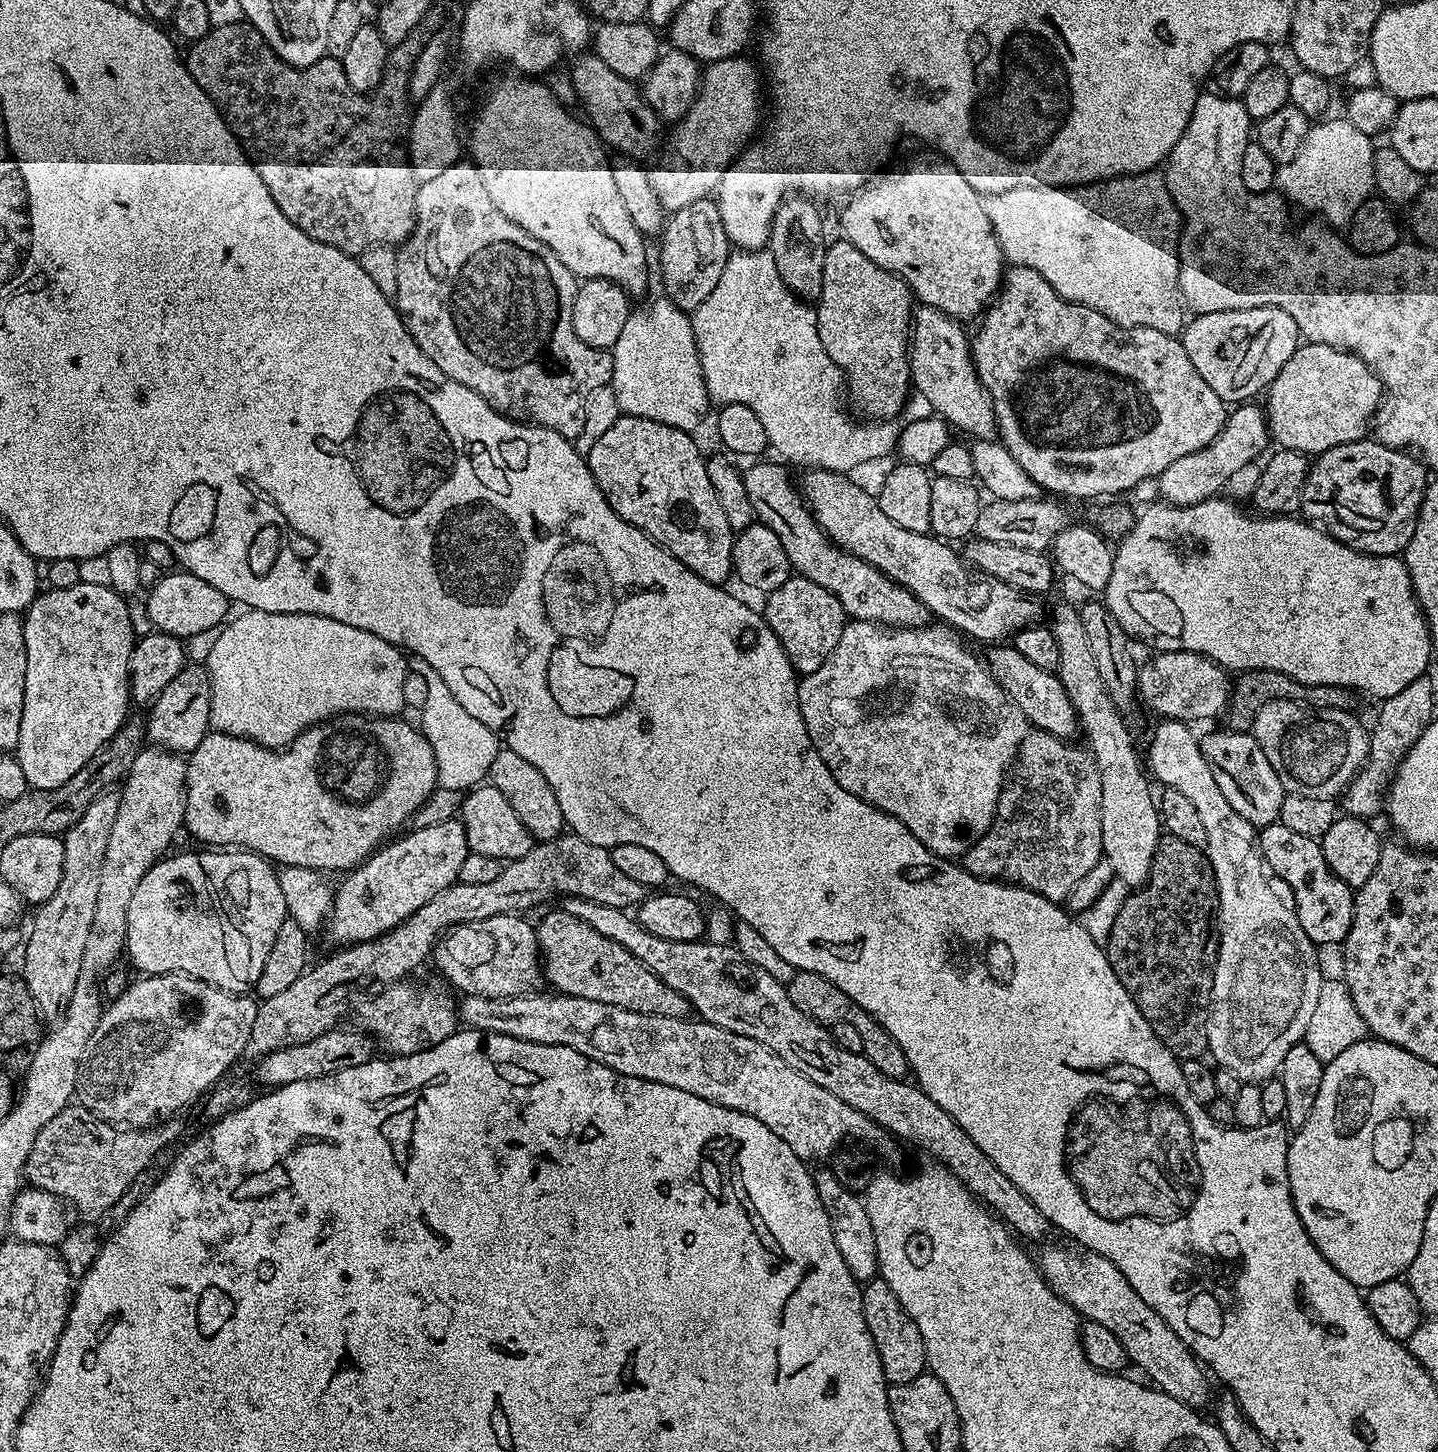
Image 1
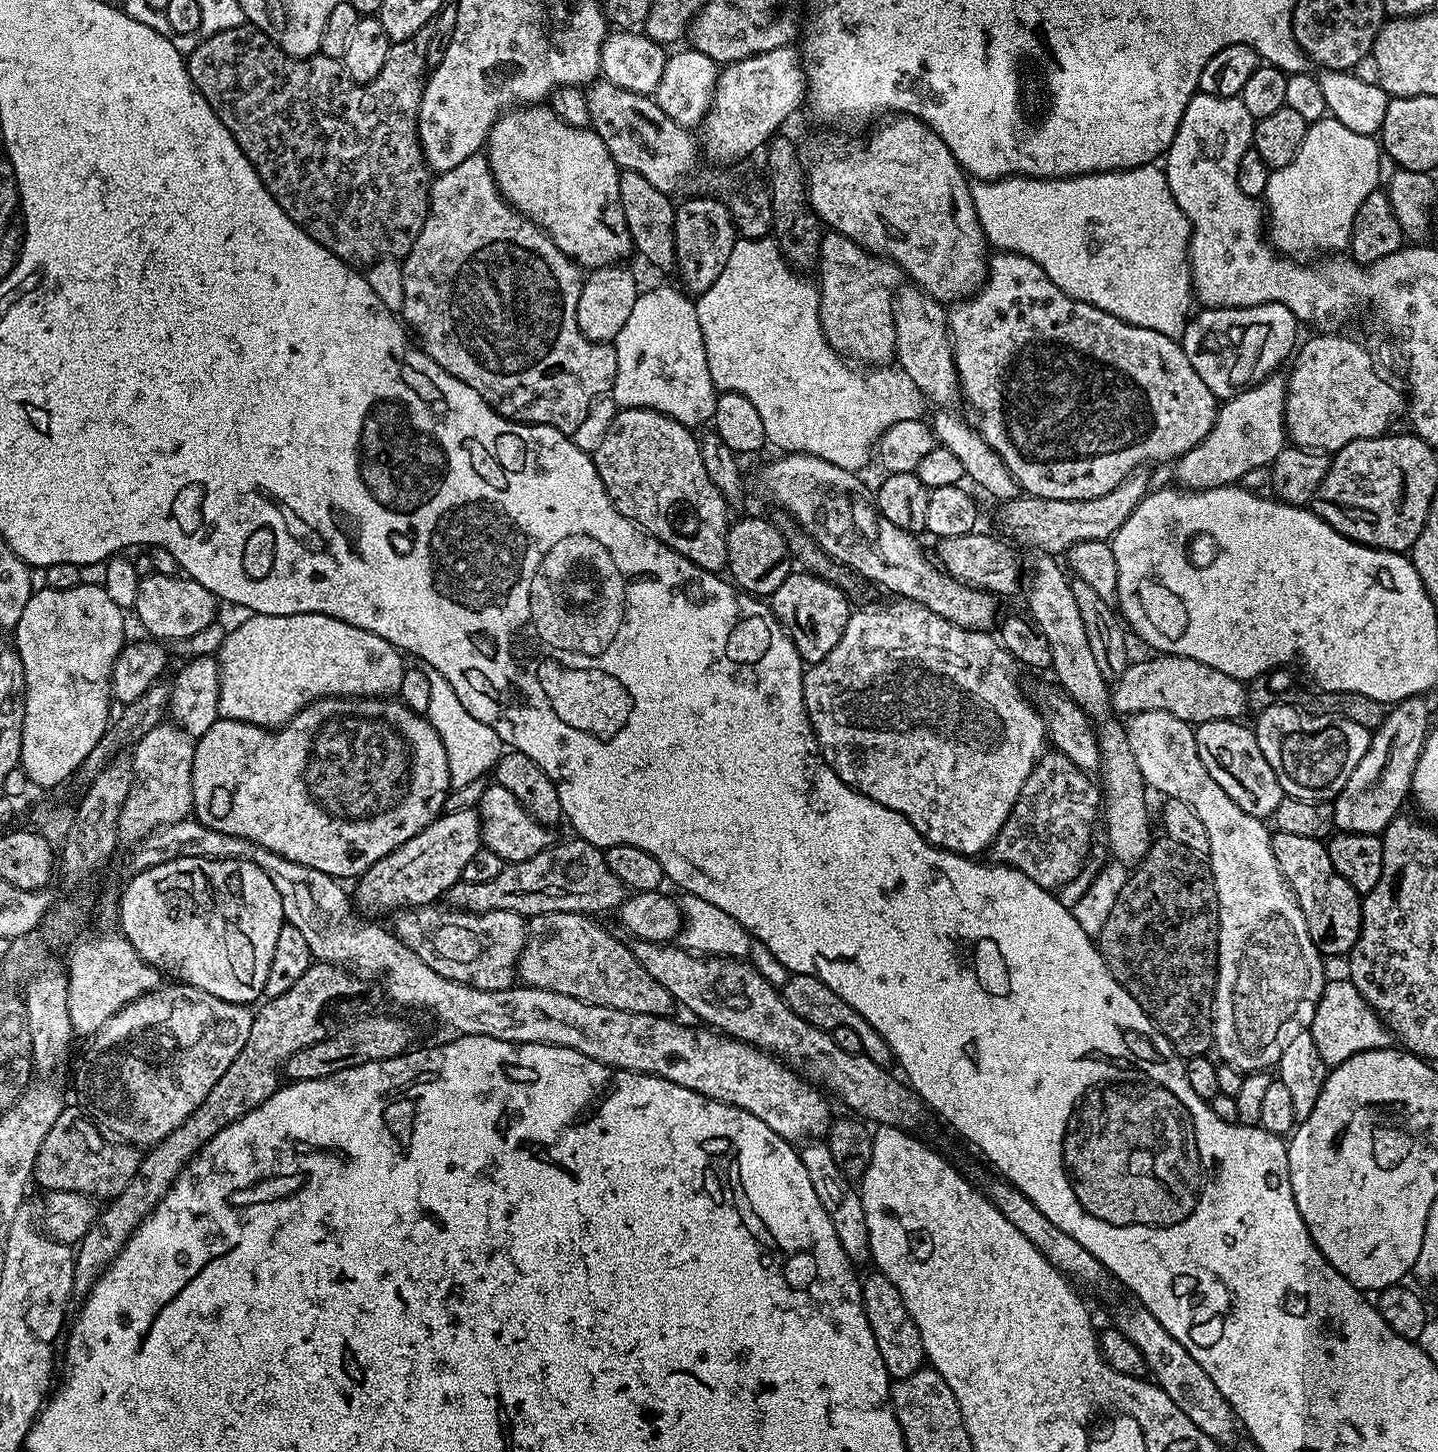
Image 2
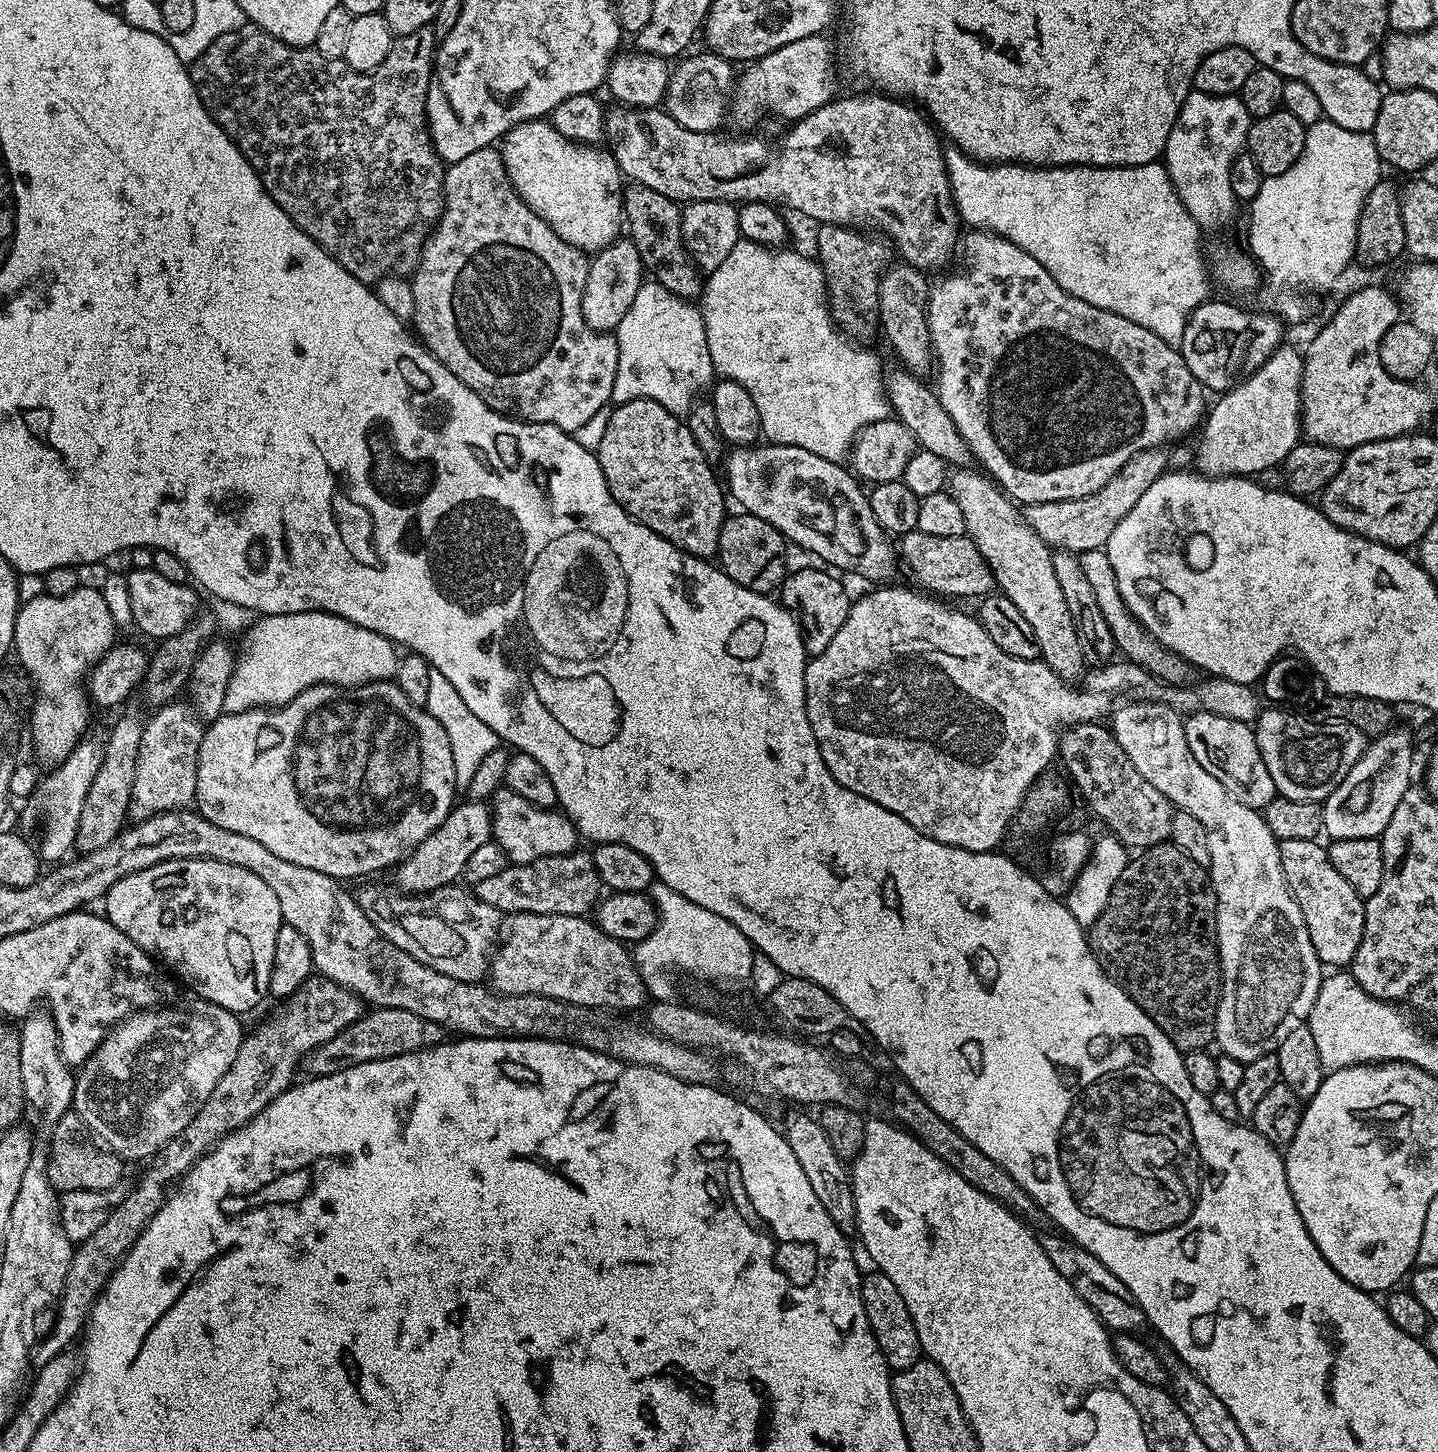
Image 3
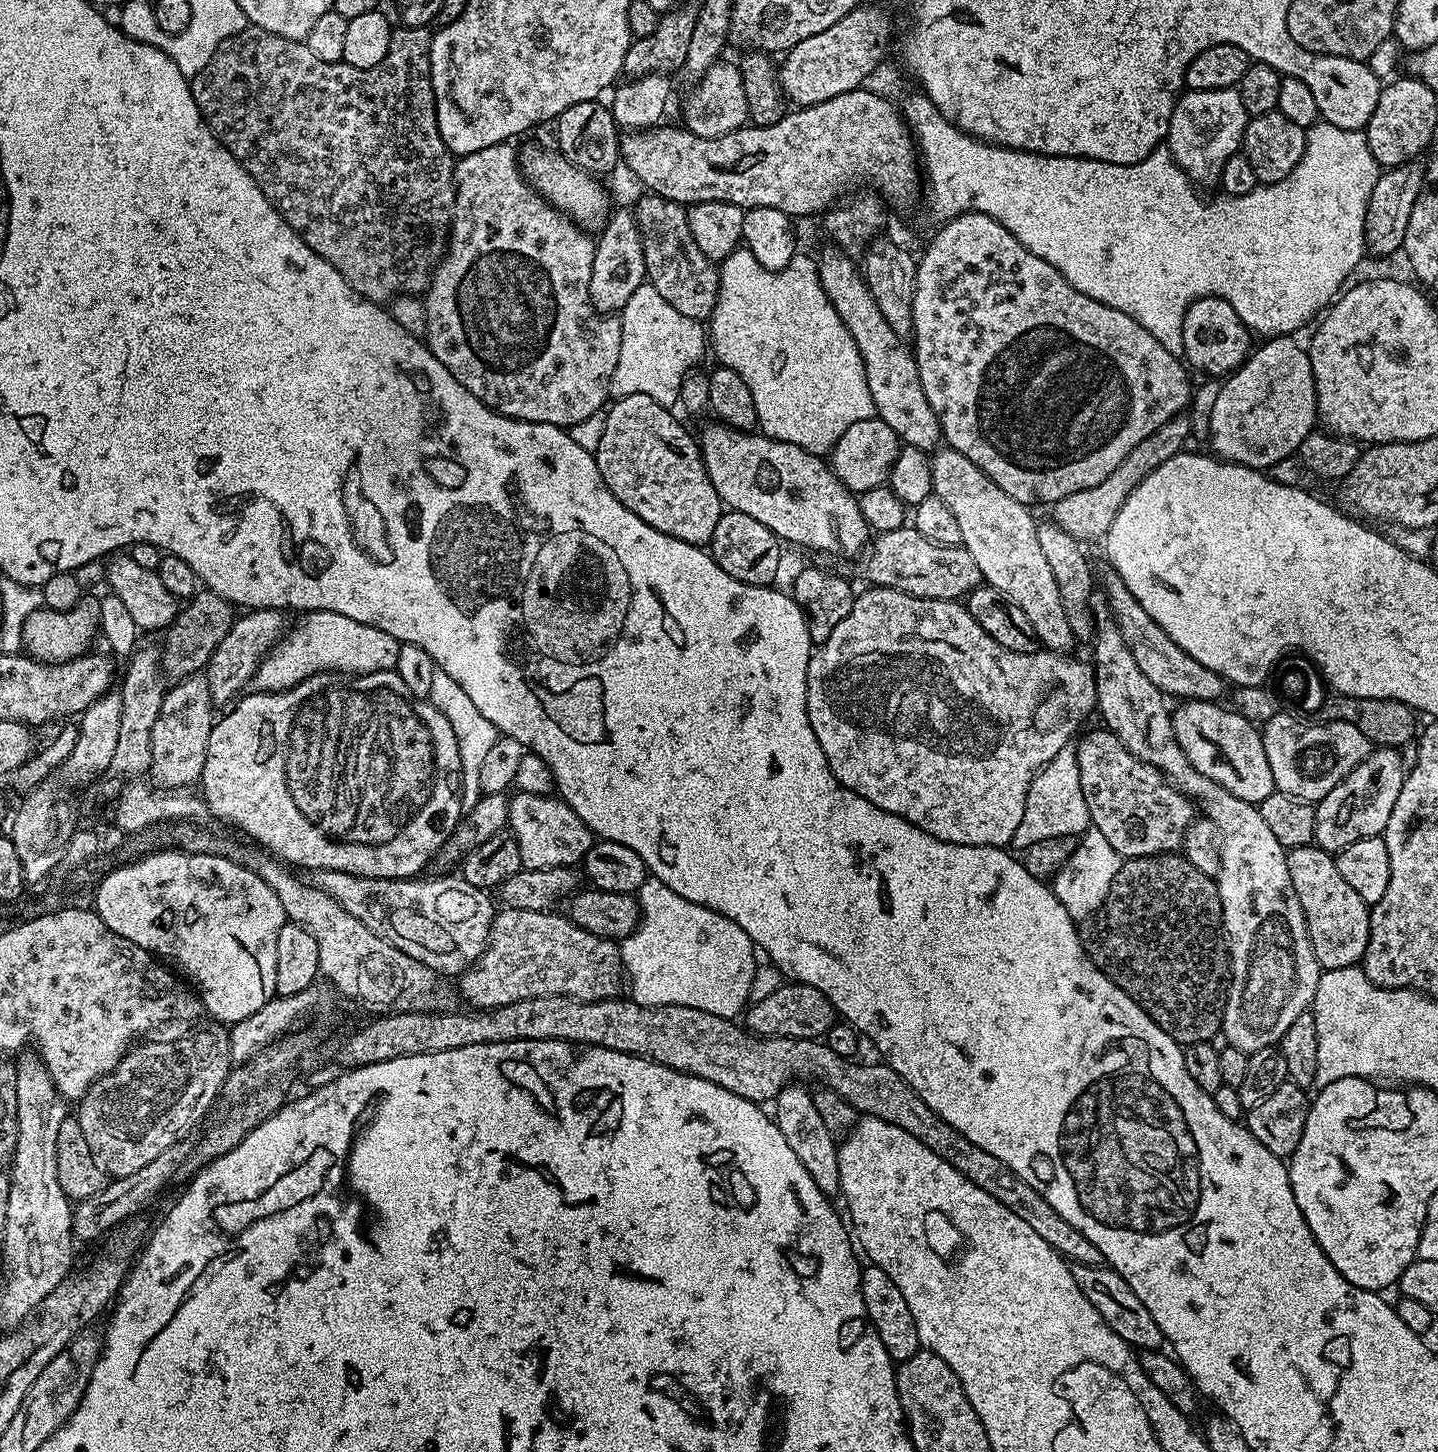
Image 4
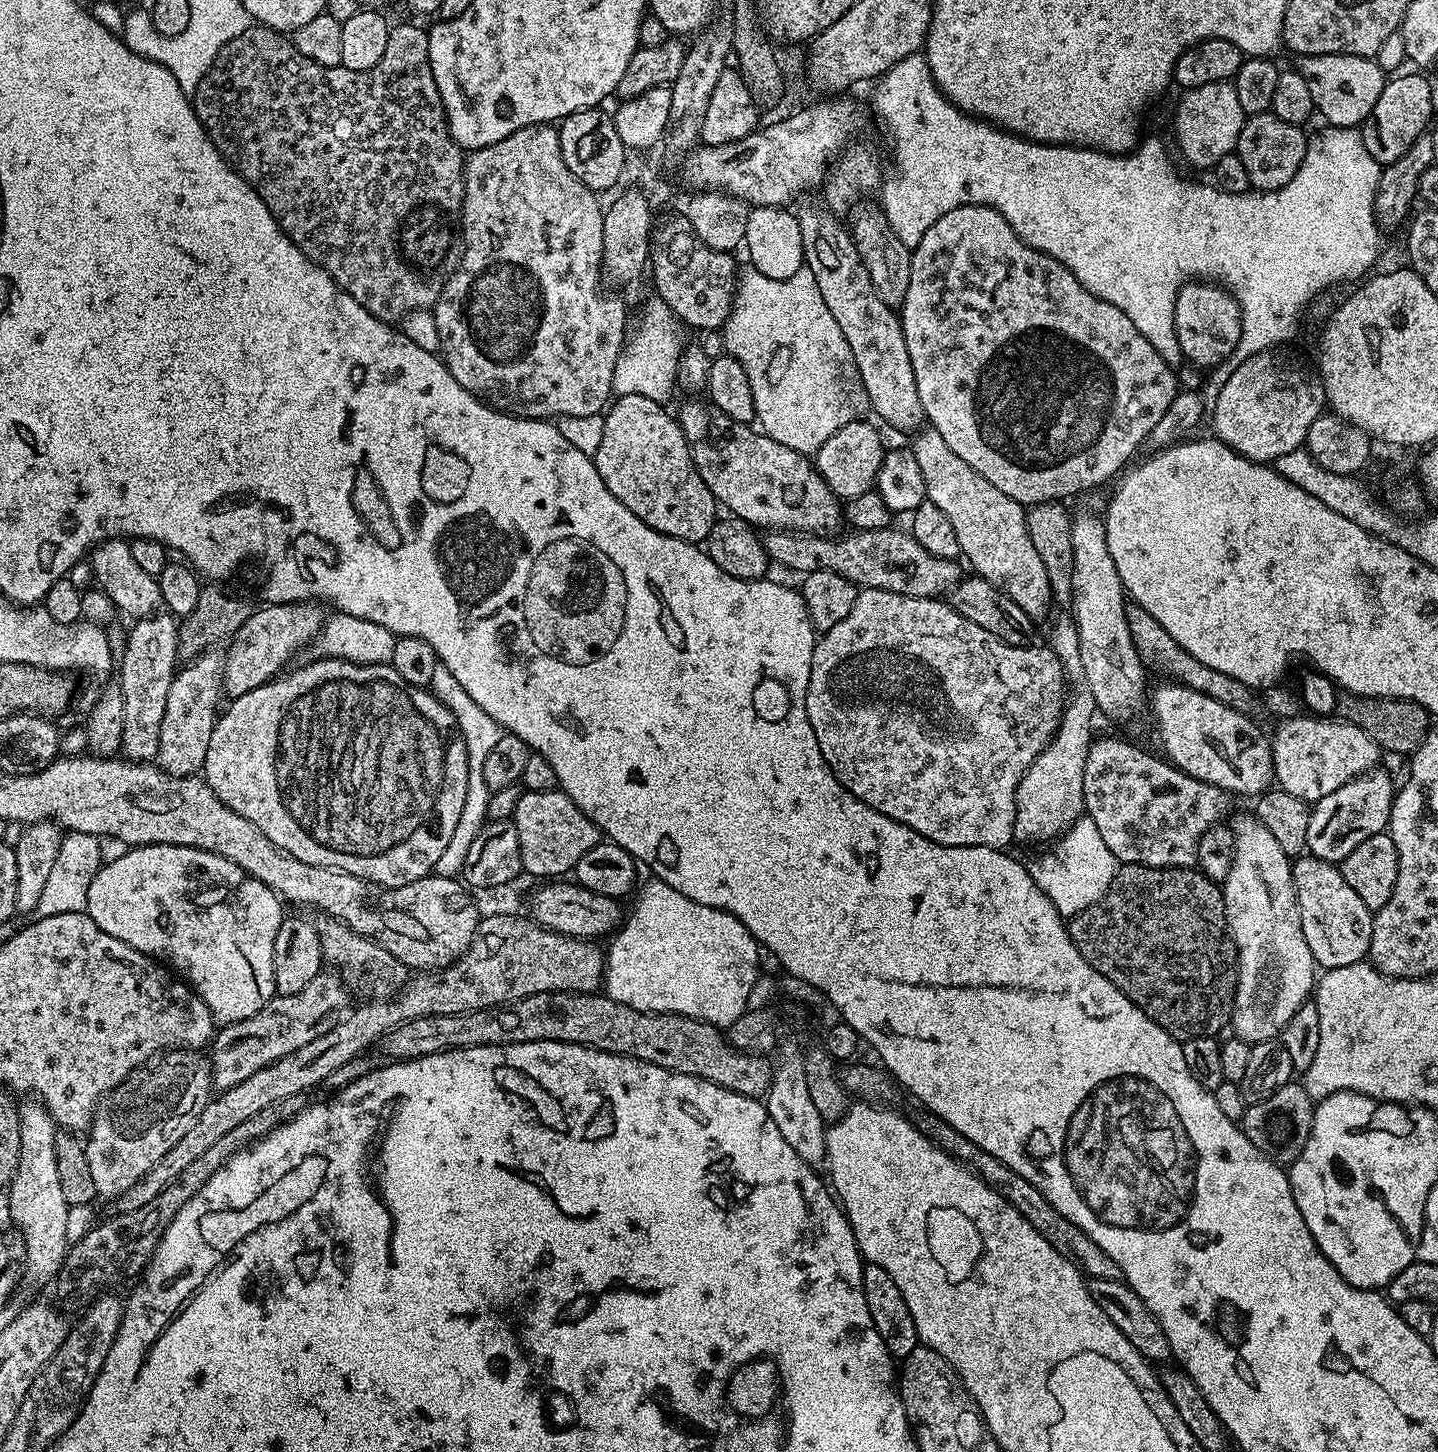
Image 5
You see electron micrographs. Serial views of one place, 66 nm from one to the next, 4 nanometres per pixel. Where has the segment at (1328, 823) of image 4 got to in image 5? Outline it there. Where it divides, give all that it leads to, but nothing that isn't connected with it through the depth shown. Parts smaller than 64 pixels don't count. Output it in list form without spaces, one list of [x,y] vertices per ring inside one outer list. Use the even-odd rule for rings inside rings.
[[[1373,770],[1362,776],[1353,776],[1342,787],[1334,790],[1334,794],[1326,794],[1326,798],[1315,801],[1311,809],[1310,830],[1306,830],[1307,851],[1320,860],[1334,865],[1374,834],[1385,831],[1392,813],[1394,784],[1386,773]]]

